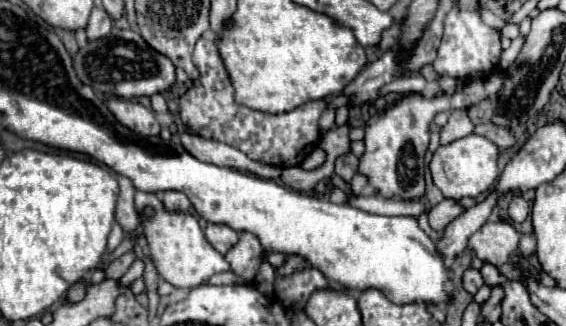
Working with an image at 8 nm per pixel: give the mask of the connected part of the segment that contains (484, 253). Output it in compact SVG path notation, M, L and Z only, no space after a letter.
M496 221L496 223L484 223L470 237L470 249L484 263L502 267L516 251L518 241L520 241L520 233L514 229L512 223Z

